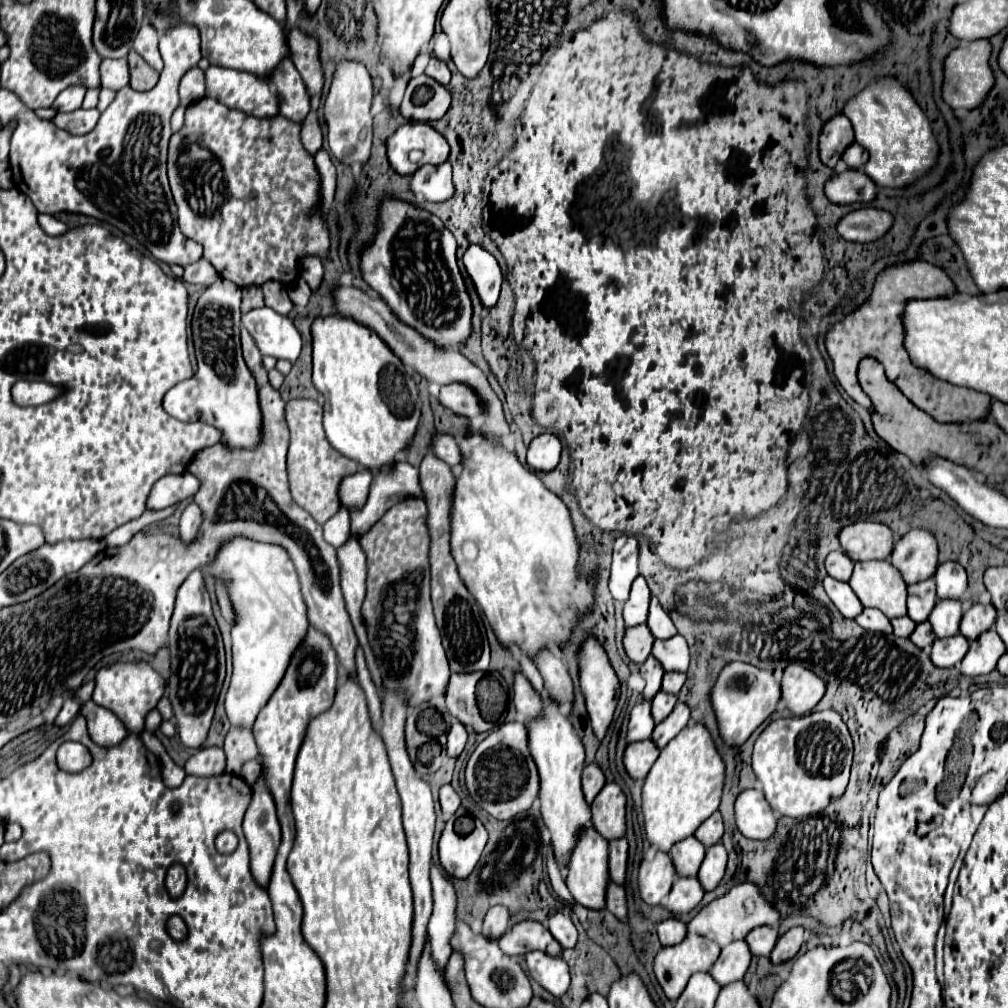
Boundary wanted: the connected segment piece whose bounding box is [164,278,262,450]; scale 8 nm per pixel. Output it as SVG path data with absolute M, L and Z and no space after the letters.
M216 280L198 298L192 336L196 348L198 370L192 380L176 384L164 398L170 416L184 422L204 420L222 432L220 442L230 450L254 450L262 442L262 410L258 402L258 386L248 370L240 348L240 300L242 290L230 280Z

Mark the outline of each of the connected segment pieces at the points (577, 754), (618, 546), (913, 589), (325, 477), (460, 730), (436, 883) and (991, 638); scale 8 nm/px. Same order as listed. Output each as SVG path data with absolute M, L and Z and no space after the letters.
M548 696L542 698L544 714L534 722L526 722L530 752L540 772L540 800L542 800L542 818L546 828L552 834L552 848L554 856L560 864L562 876L566 876L566 868L570 864L570 856L574 852L574 844L578 834L592 824L590 804L584 798L580 776L584 768L584 746L580 738L574 734L570 718L558 710L558 704L552 702Z
M620 536L614 542L612 554L612 576L610 576L610 592L614 600L626 602L630 596L630 586L640 574L638 570L638 540L634 536Z
M932 578L908 586L908 616L920 624L928 620L932 608L936 606L936 584Z
M298 398L286 404L286 422L290 428L290 448L288 448L290 492L294 502L304 510L308 510L320 524L328 522L342 506L340 482L346 476L358 472L358 464L354 464L354 460L346 460L346 456L338 454L326 440L322 428L322 414L324 408L316 400Z
M454 722L448 732L448 756L458 758L466 746L466 740L468 740L468 734L466 734L464 724Z
M432 866L430 870L432 888L434 888L434 912L428 924L428 936L430 936L430 956L436 968L440 970L444 978L446 964L450 960L450 932L454 932L454 920L456 920L456 892L442 876L438 866Z
M994 628L982 632L974 642L970 642L970 650L960 662L958 670L964 676L982 676L996 670L996 662L1006 652L1004 642L1000 640Z

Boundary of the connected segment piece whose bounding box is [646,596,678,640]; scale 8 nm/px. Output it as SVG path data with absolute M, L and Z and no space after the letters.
M652 596L652 602L650 602L650 616L648 616L648 628L652 630L652 634L660 640L668 640L672 636L676 636L676 626L672 622L672 618L668 616L668 612L660 606L658 598Z

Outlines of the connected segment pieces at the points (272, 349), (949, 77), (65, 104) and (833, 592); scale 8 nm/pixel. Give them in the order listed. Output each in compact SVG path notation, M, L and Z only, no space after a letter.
M262 306L242 314L242 324L252 334L262 356L274 356L278 360L286 358L290 362L298 358L302 340L290 318Z
M974 40L966 48L956 48L946 60L946 82L944 82L944 100L952 108L974 110L984 104L988 92L994 86L994 72L990 68L992 44L988 40Z
M76 84L76 86L68 86L66 90L62 90L58 94L58 98L54 100L52 108L56 108L58 112L74 112L82 106L82 100L84 100L84 94L86 94L86 88Z
M826 576L824 578L824 588L826 588L826 594L836 604L836 608L842 612L844 618L856 618L864 610L860 598L854 594L854 590L850 588L848 582Z

